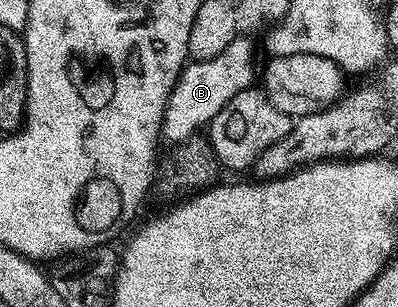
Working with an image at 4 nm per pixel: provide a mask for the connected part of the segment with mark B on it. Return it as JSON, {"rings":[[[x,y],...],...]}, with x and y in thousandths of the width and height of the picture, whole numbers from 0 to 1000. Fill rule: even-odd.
{"rings":[[[618,114],[603,117],[540,189],[482,199],[457,225],[455,248],[425,313],[405,407],[407,446],[425,456],[422,466],[437,469],[487,440],[503,420],[497,414],[518,414],[590,306],[633,283],[641,150],[628,130],[633,127]]]}

